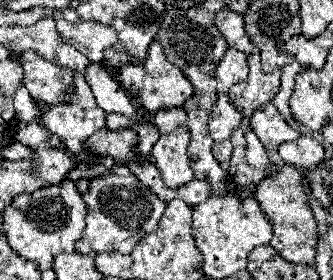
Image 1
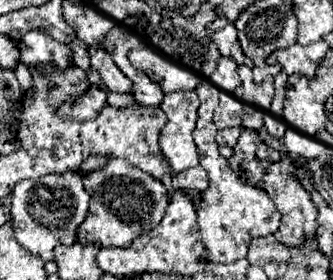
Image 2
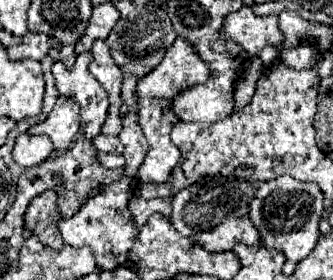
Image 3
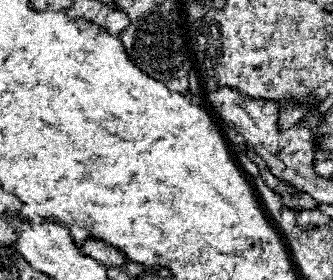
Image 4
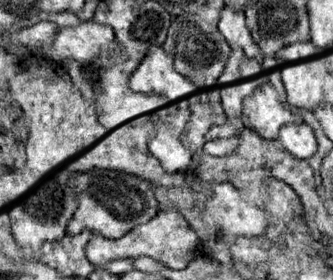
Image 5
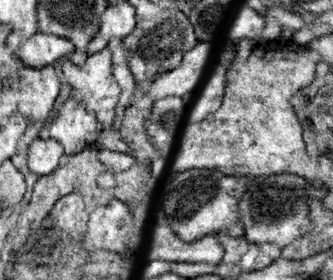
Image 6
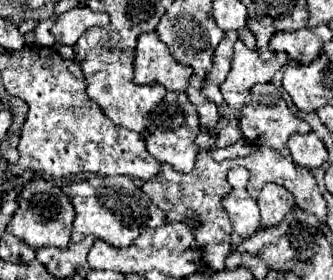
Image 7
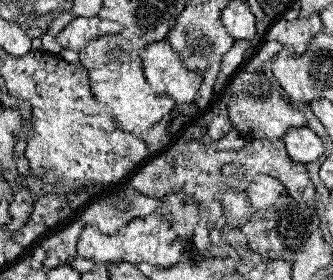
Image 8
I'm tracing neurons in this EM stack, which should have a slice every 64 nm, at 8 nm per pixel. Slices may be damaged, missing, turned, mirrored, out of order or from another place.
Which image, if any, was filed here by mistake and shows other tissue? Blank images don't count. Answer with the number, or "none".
4

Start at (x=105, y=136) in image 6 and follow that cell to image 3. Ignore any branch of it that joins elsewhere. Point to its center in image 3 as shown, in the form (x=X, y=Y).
(x=109, y=144)

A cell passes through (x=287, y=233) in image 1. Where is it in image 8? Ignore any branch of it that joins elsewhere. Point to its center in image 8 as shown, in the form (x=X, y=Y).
(x=264, y=189)

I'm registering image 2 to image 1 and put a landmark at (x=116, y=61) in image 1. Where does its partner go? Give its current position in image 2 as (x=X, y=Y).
(x=123, y=48)

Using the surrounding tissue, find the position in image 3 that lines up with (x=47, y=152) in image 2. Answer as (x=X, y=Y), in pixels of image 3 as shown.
(x=290, y=161)

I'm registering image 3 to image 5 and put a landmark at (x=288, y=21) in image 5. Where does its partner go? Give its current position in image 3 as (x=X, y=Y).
(x=49, y=10)

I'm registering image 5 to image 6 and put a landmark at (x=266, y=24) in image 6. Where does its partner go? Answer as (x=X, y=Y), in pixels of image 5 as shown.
(x=53, y=40)

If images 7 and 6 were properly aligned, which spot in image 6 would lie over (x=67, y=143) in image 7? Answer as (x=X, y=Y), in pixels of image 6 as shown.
(x=250, y=137)

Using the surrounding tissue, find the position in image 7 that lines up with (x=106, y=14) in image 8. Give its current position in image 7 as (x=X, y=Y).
(x=97, y=5)

